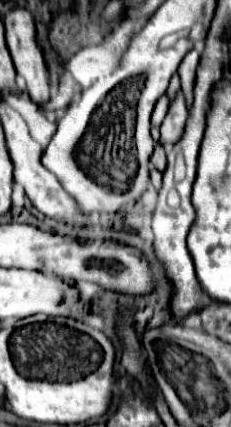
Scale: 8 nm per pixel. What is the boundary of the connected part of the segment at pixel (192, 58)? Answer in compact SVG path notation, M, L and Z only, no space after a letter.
M189 52L177 70L181 76L181 90L185 94L187 108L189 108L189 102L193 102L193 78L195 78L197 66L199 66L199 52Z

